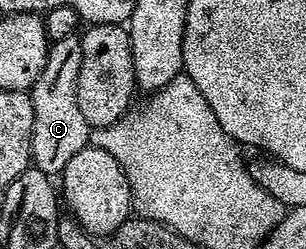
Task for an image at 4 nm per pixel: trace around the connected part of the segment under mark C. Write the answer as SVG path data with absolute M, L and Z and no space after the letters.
M71 36L53 43L46 54L44 72L36 80L29 91L34 109L34 131L32 132L32 148L30 156L33 169L43 170L51 176L61 175L62 169L88 145L92 138L92 128L84 120L80 112L80 104L76 104L76 80L80 76L80 56L82 55L82 39Z

